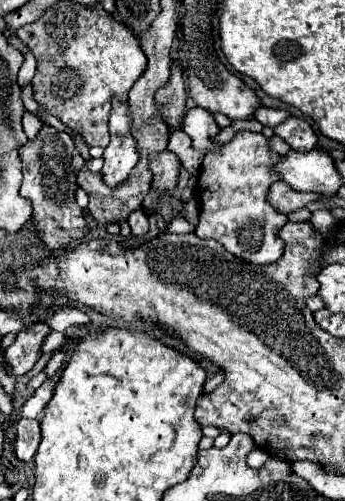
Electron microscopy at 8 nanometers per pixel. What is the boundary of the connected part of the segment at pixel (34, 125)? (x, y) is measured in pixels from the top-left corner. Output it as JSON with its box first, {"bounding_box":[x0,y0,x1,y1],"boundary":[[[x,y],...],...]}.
{"bounding_box":[23,114,43,140],"boundary":[[[25,114],[25,116],[23,116],[23,130],[25,130],[25,134],[27,134],[29,140],[39,134],[41,126],[43,126],[43,124],[39,122],[37,116],[33,116],[33,114]]]}

